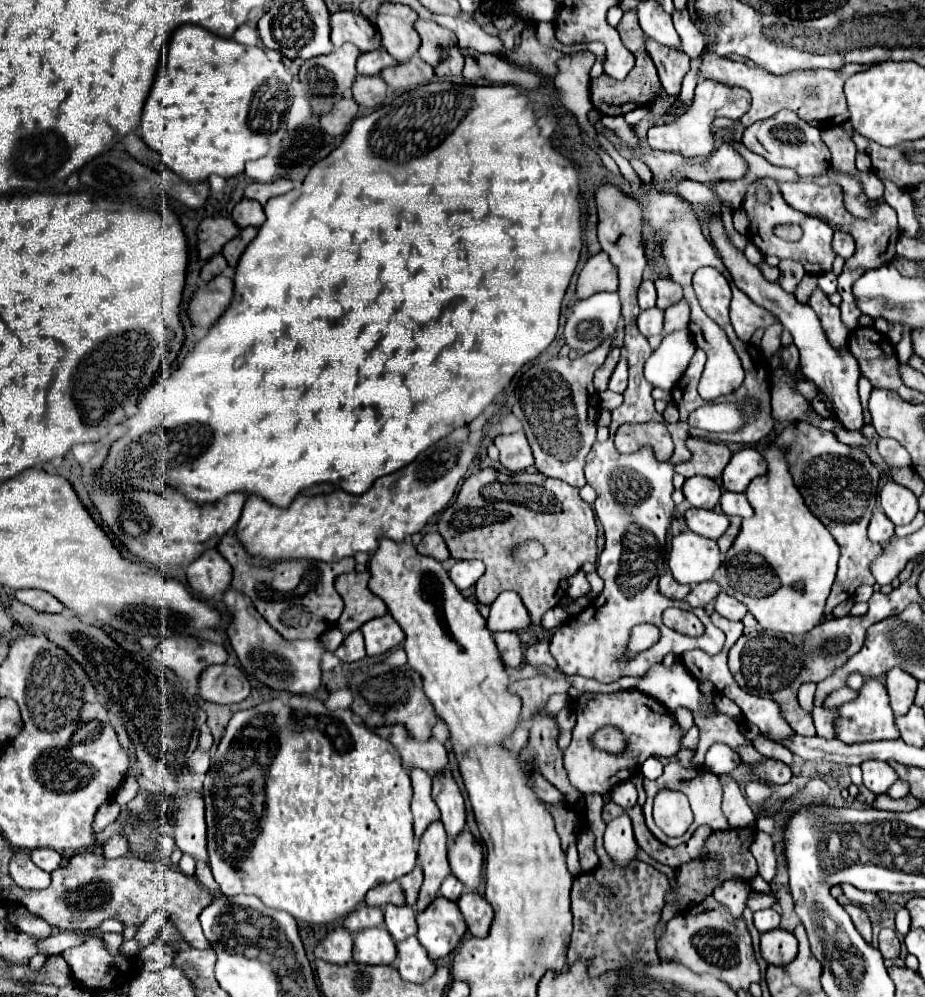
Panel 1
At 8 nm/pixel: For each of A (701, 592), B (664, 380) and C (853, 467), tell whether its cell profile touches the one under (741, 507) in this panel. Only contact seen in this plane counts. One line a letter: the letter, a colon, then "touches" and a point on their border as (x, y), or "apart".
A: apart
B: apart
C: apart

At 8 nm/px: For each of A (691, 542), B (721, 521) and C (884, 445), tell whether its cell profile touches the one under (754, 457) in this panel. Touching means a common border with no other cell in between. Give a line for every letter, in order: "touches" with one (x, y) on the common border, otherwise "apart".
A: apart
B: apart
C: apart

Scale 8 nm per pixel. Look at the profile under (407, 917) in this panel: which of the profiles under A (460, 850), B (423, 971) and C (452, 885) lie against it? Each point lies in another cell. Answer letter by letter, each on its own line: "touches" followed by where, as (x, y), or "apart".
A: apart
B: touches (406, 938)
C: apart

